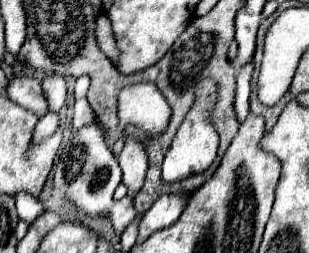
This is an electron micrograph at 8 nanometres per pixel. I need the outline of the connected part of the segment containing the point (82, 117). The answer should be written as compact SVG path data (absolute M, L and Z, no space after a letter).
M78 98L78 100L74 102L74 120L72 120L74 130L90 124L90 120L94 120L94 112L90 110L88 100L86 100L86 98Z

